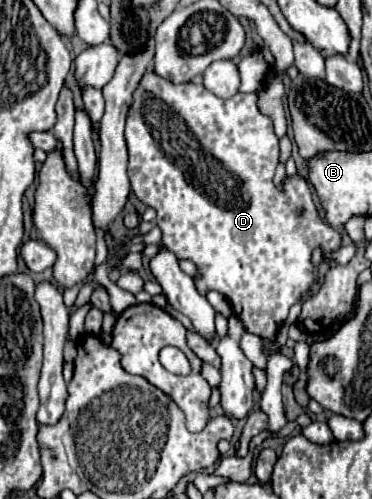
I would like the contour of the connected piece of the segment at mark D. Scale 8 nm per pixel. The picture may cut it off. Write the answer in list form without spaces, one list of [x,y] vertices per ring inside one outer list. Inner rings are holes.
[[[145,71],[145,75],[141,77],[139,85],[133,91],[133,103],[129,107],[129,115],[127,115],[127,125],[125,125],[125,139],[127,139],[127,149],[129,149],[129,181],[131,181],[131,189],[135,191],[135,195],[149,207],[153,207],[157,211],[157,227],[163,233],[163,245],[167,249],[171,249],[179,259],[189,259],[197,265],[201,279],[195,279],[195,287],[201,295],[205,295],[209,289],[215,289],[219,293],[223,293],[231,303],[233,303],[233,311],[235,315],[243,321],[245,329],[249,333],[261,335],[265,339],[265,353],[269,355],[275,345],[273,345],[273,335],[277,333],[277,329],[281,327],[281,323],[287,319],[291,305],[301,297],[303,291],[309,289],[309,285],[313,283],[313,263],[311,263],[311,251],[321,245],[325,251],[337,249],[341,245],[341,235],[327,225],[325,221],[319,219],[317,209],[313,205],[311,199],[311,189],[307,185],[305,179],[295,177],[295,179],[285,179],[285,195],[281,191],[275,189],[273,185],[273,175],[275,175],[275,167],[277,167],[277,159],[279,159],[279,143],[277,137],[273,133],[273,121],[269,115],[261,113],[259,109],[259,93],[237,93],[231,99],[221,99],[217,95],[213,95],[211,91],[207,91],[203,85],[195,85],[195,83],[171,83],[167,79],[161,79],[155,71]],[[187,149],[201,149],[207,157],[201,157],[199,161],[193,159],[193,163],[187,167]],[[303,207],[305,213],[299,213],[297,209]]]

